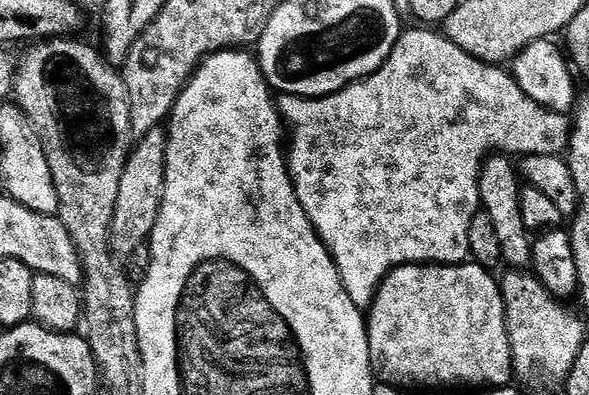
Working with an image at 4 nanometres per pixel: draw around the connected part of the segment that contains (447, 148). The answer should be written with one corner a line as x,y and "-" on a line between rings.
428,27
403,30
395,44
394,51
384,61
382,68
366,77
363,81
353,82
346,88
318,99
283,94
278,101
281,117
290,130
288,143
288,168
295,184
298,199
303,202
312,225
319,234
321,243
327,246
339,267
339,275
346,287
351,301
362,311
371,308
376,292
384,278
393,269
411,264
460,265
465,264
471,257
470,243
472,241
472,223
476,213
481,210
479,195
480,174
487,162
486,158
494,151
504,153
520,153
525,157
536,154
561,156
571,144
570,118
563,112
540,105
524,94
513,74
495,64
485,63
469,55
454,44
449,38

